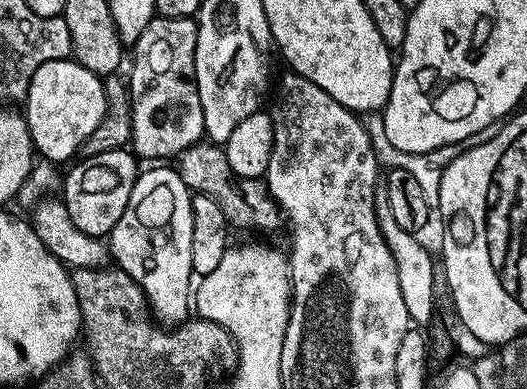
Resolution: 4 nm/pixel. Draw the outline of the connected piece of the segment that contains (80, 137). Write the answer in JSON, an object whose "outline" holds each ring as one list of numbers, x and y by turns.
{"outline":[[73,57,48,60,32,72,25,106,24,117,35,151,47,162,69,163,104,120,105,84,99,75,88,72,88,68,75,62]]}

